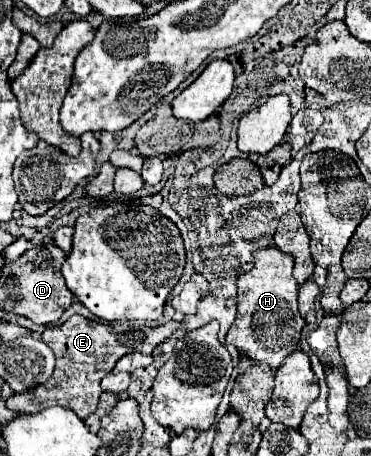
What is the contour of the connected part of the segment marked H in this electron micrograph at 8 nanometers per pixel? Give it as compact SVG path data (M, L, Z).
M276 246L254 250L254 268L238 276L238 314L232 328L226 334L226 342L248 354L256 362L266 362L270 368L278 368L284 358L298 350L304 318L298 312L298 282L292 276L294 258L278 250Z

